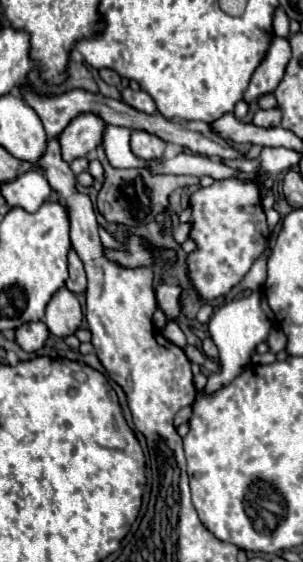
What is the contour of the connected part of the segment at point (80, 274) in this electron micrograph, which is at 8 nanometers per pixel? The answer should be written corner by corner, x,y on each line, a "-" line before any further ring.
72,249
70,255
68,255
68,263
70,263
70,277
68,277
68,281
66,281
66,287
68,287
72,293
84,293
88,279
86,279
82,261
80,261
80,257
76,255
74,249

